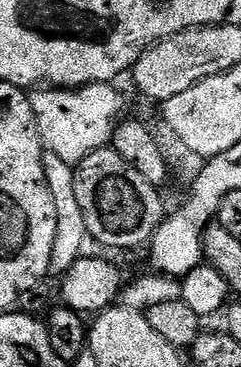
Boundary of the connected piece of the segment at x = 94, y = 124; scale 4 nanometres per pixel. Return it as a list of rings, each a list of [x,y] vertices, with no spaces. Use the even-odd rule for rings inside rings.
[[[109,83],[85,85],[82,89],[38,88],[29,102],[35,111],[42,146],[74,167],[97,149],[106,148],[123,117],[121,97],[113,88]]]

